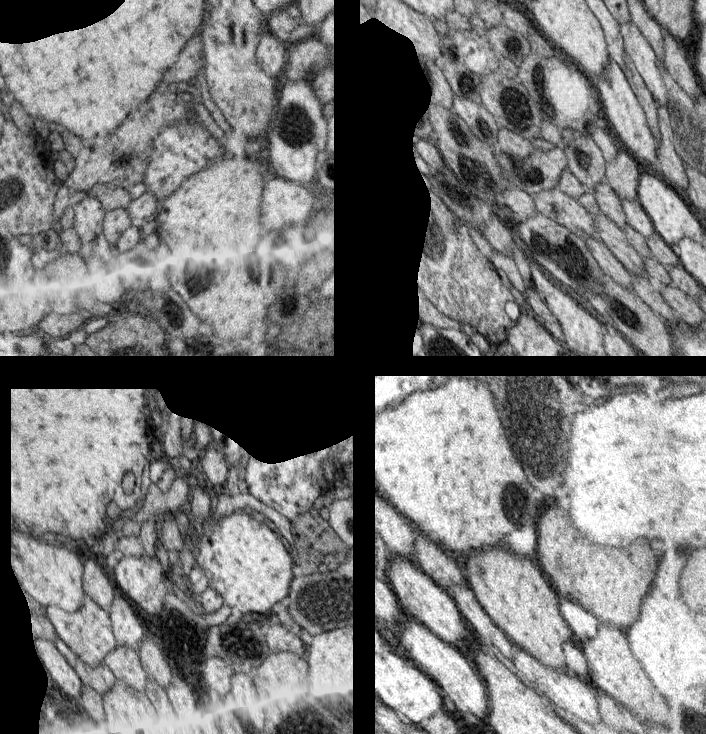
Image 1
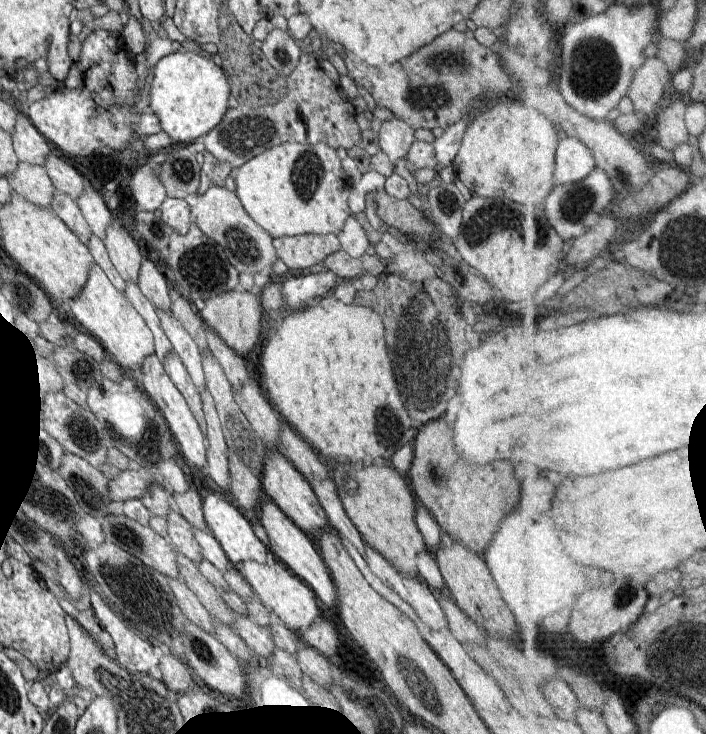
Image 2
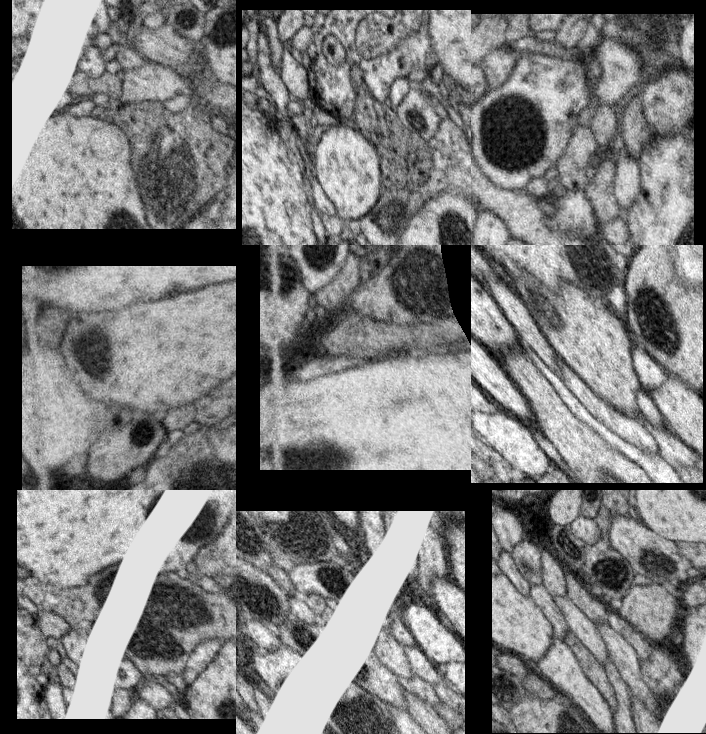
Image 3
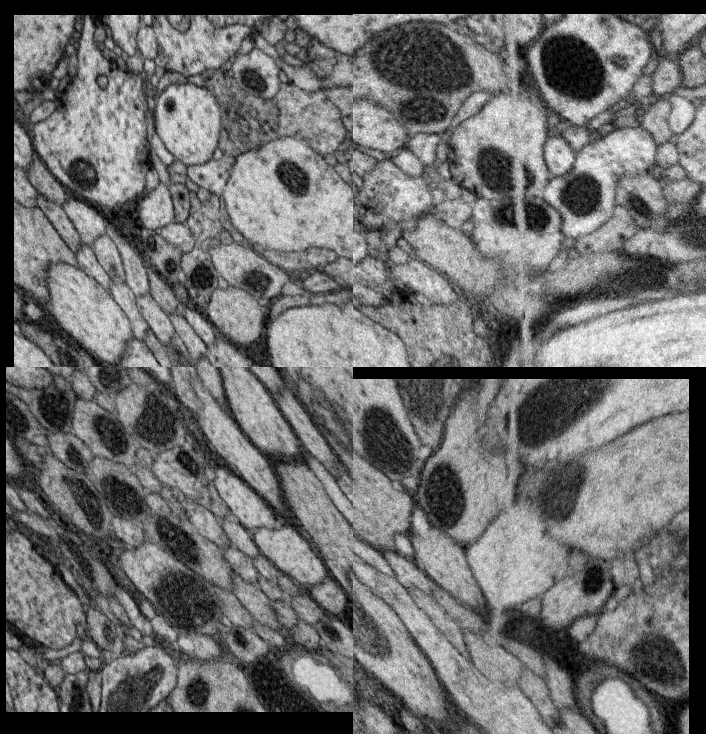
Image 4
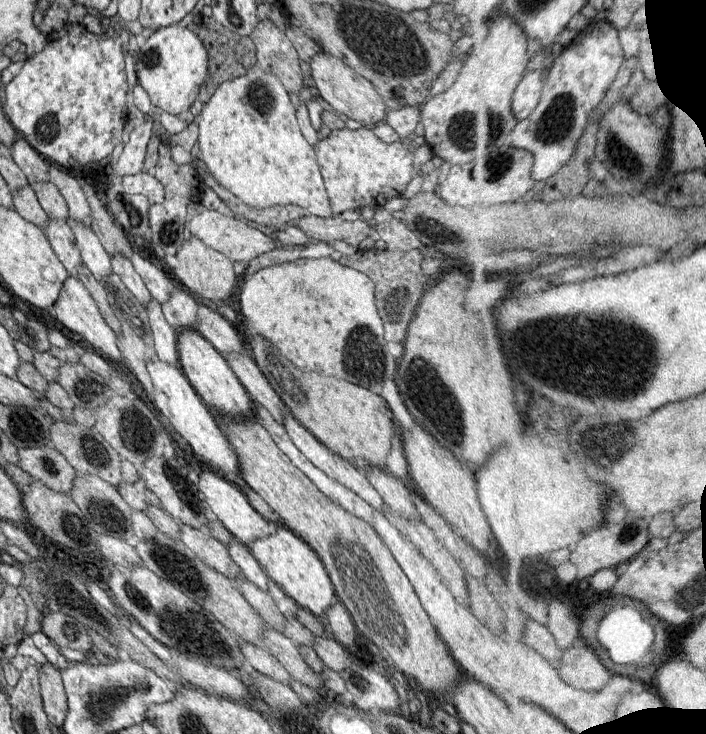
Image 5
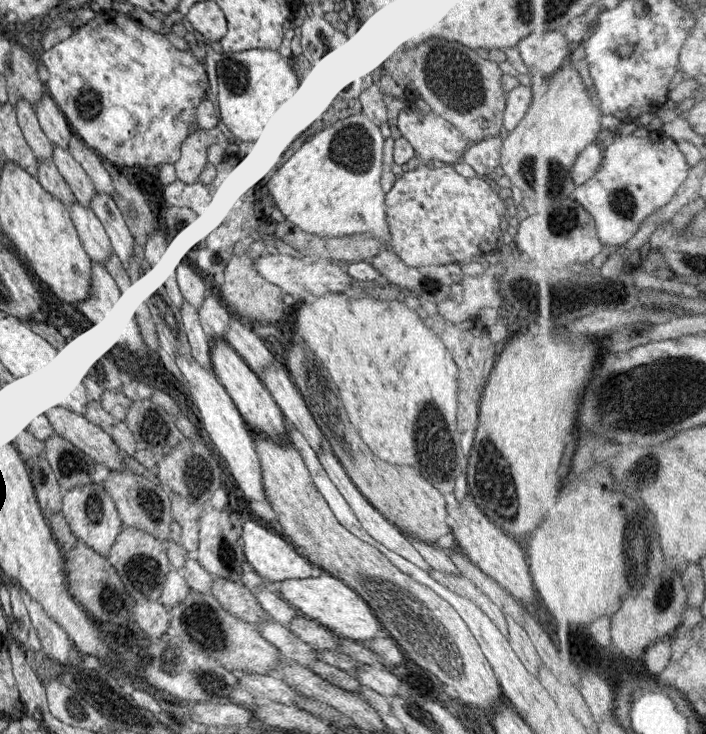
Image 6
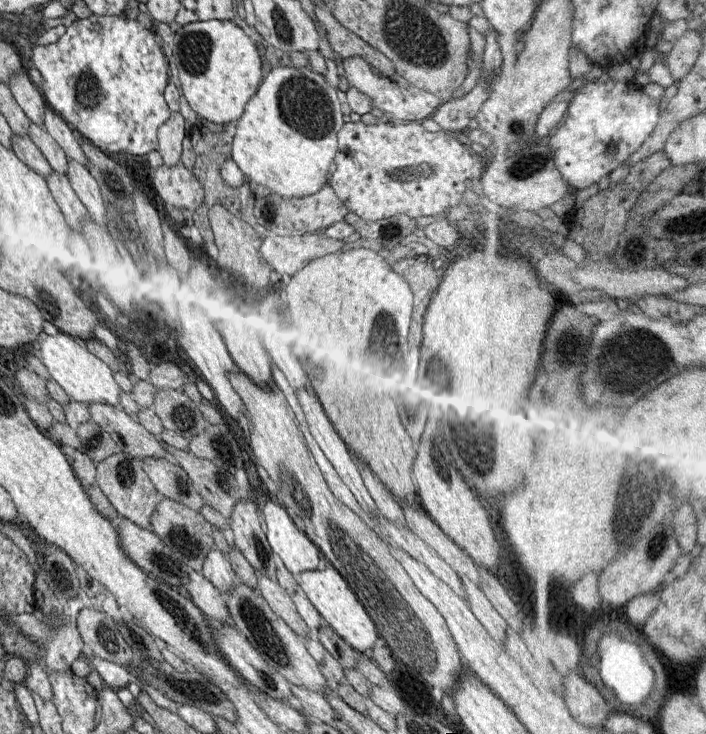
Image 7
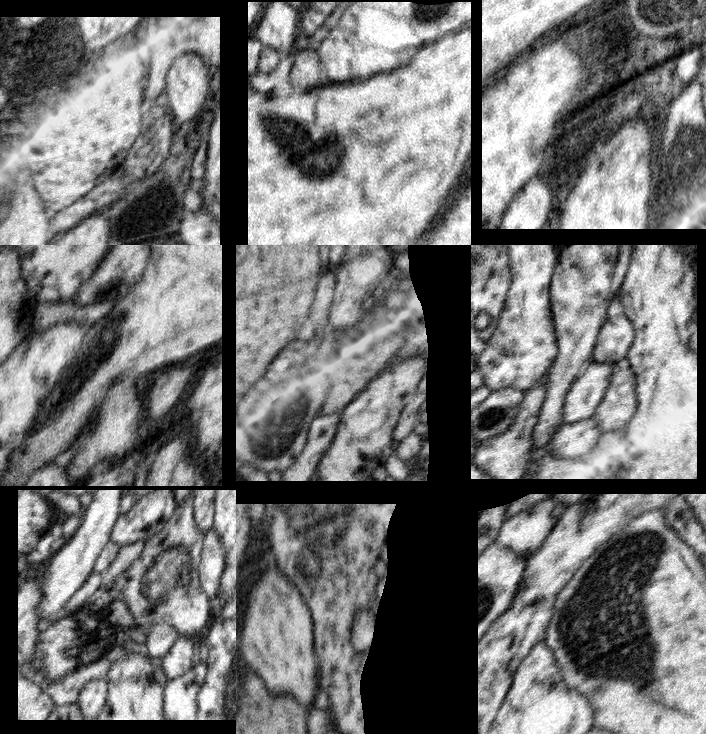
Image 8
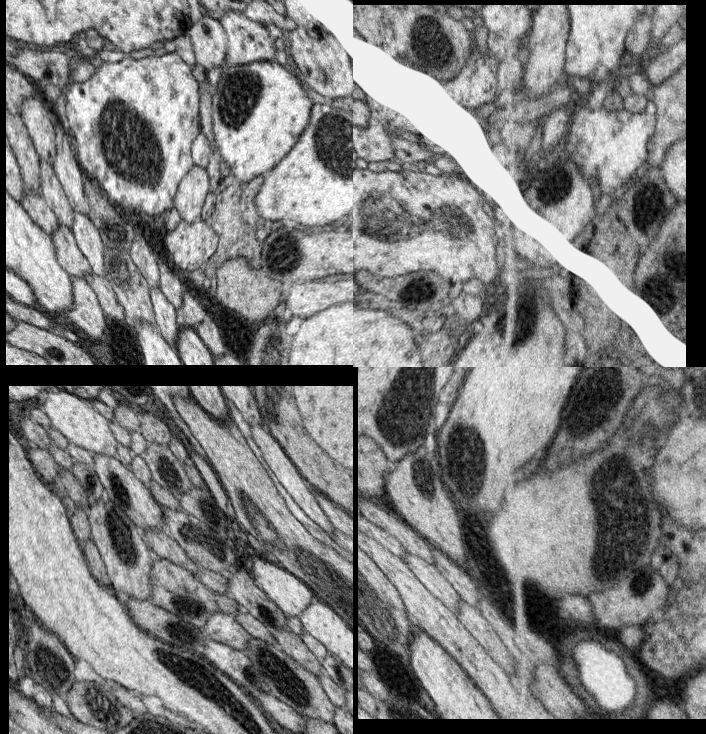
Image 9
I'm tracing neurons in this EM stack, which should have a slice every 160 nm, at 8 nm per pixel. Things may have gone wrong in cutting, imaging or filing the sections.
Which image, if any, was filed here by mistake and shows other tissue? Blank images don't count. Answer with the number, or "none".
8

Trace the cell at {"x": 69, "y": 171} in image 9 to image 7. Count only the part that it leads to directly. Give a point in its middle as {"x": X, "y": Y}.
{"x": 61, "y": 133}

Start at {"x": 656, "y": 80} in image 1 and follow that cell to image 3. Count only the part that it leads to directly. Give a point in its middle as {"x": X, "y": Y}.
{"x": 585, "y": 629}

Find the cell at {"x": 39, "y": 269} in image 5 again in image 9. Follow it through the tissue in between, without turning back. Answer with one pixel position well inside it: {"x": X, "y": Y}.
{"x": 13, "y": 241}

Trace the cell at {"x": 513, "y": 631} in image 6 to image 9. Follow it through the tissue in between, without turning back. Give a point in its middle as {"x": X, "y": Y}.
{"x": 431, "y": 578}

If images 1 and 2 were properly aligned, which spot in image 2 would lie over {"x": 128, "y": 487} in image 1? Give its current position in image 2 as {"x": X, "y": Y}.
{"x": 47, "y": 38}

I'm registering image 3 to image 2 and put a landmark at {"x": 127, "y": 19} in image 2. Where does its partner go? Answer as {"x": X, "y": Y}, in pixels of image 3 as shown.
{"x": 268, "y": 96}

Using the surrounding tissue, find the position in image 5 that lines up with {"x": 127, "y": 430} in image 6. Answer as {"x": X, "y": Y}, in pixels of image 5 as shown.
{"x": 79, "y": 402}

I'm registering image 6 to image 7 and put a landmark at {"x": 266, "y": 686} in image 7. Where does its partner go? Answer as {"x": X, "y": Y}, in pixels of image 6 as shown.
{"x": 233, "y": 697}

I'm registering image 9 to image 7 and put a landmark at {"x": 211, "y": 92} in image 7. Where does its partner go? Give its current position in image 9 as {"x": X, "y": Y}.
{"x": 239, "y": 137}

